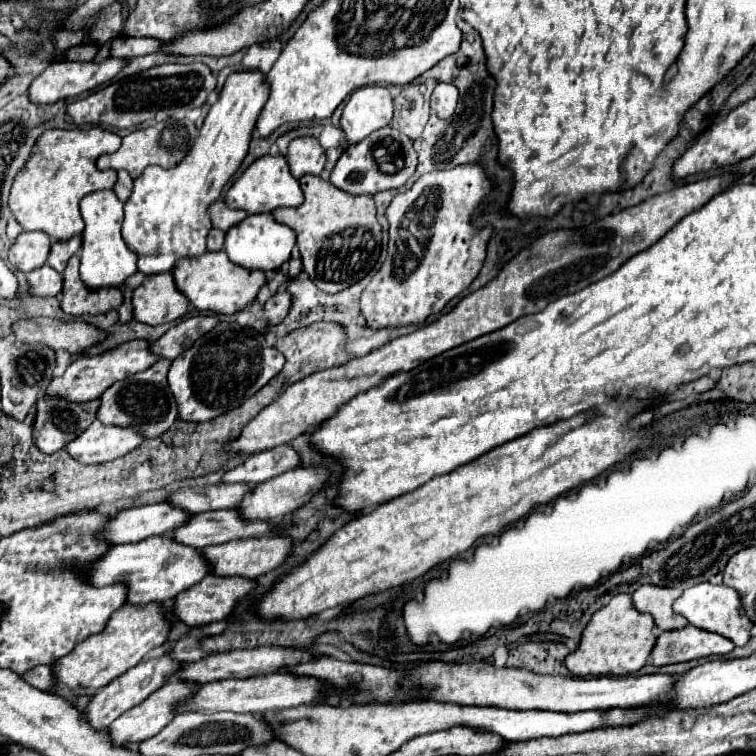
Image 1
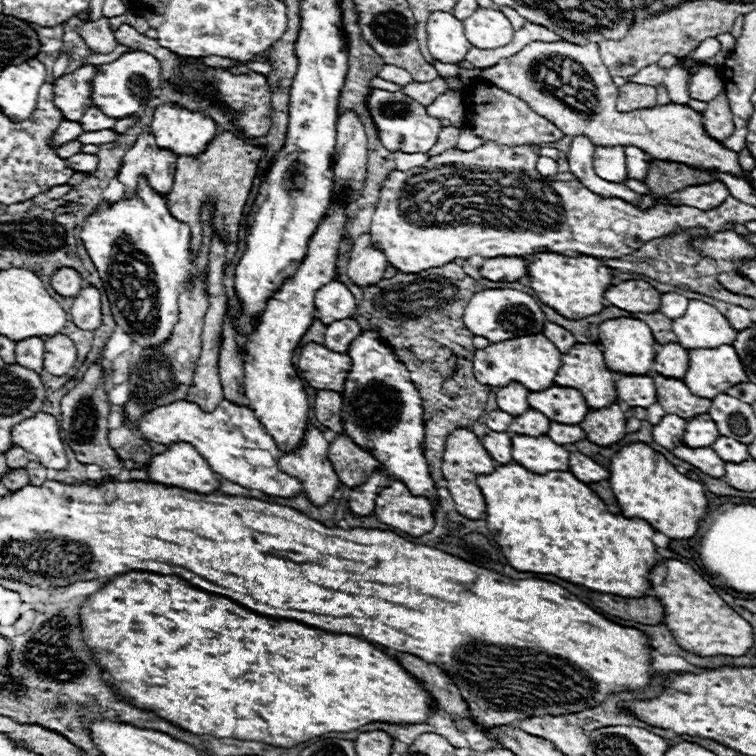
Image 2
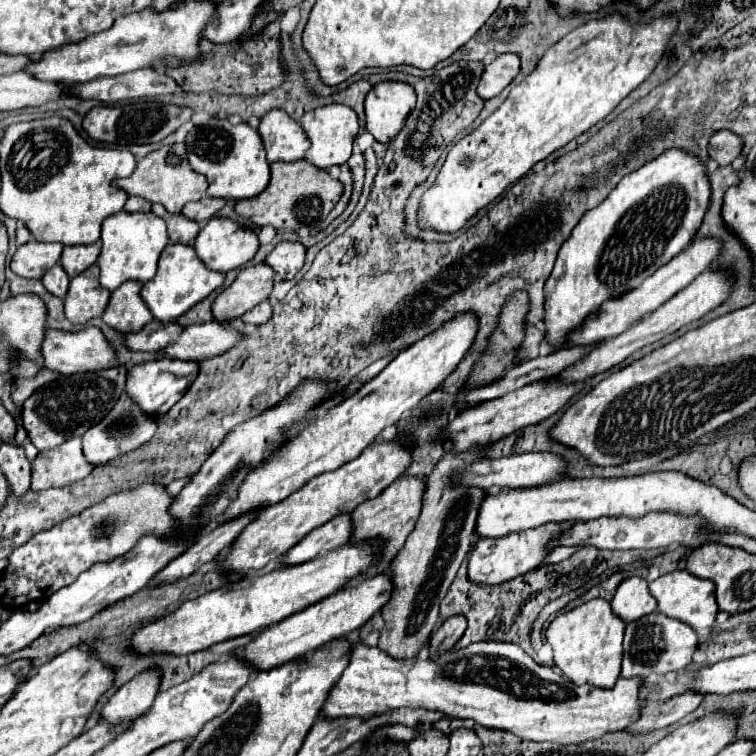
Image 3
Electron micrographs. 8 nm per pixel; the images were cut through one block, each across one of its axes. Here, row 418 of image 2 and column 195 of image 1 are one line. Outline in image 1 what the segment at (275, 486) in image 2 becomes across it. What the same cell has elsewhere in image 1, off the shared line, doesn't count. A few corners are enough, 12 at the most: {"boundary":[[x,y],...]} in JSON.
{"boundary":[[230,74],[184,160],[148,166],[122,238],[144,276],[206,252],[208,206],[266,98]]}

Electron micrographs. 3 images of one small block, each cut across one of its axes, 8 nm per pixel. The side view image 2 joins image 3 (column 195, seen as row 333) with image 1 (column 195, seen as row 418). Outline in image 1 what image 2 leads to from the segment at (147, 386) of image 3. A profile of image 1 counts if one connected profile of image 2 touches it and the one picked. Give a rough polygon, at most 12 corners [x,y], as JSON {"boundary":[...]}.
{"boundary":[[220,322],[168,372],[186,422],[238,408],[284,366],[264,334]]}

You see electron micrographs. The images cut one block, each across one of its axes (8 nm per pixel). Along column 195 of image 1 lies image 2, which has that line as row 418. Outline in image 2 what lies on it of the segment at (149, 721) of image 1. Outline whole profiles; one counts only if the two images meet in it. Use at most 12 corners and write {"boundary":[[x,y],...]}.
{"boundary":[[656,374],[658,404],[690,420],[712,400],[694,396],[682,380]]}

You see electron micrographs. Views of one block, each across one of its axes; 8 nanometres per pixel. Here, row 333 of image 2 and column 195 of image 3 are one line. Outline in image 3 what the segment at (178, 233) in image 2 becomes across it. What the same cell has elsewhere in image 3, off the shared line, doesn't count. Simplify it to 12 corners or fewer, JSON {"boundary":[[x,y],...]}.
{"boundary":[[212,116],[186,136],[212,198],[252,198],[270,180],[260,134]]}

